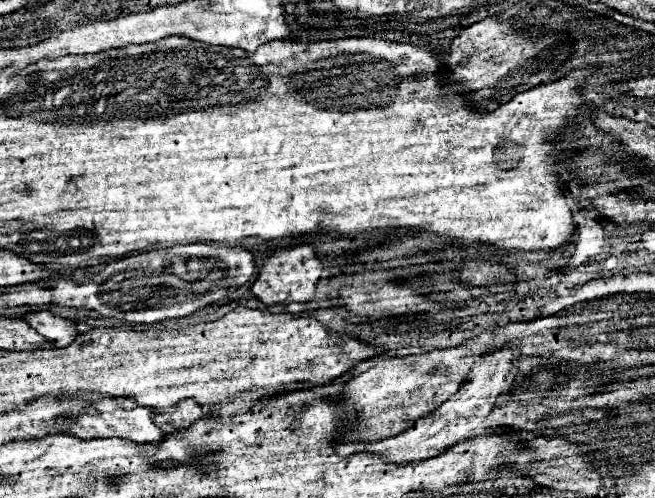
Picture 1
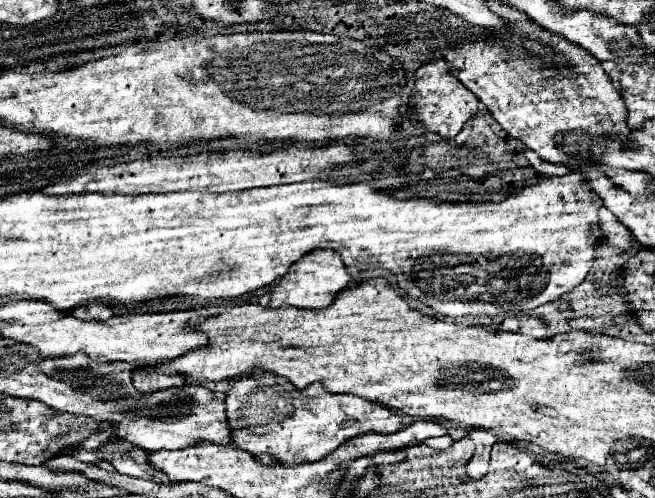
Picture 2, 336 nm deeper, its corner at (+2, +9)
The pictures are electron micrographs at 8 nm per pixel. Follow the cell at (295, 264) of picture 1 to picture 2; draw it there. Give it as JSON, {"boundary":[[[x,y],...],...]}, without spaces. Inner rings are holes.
{"boundary":[[[313,250],[313,254],[307,254],[299,262],[295,262],[289,272],[271,288],[271,302],[269,306],[295,306],[295,308],[307,308],[317,310],[333,304],[333,298],[345,290],[351,284],[351,276],[347,268],[341,264],[341,256],[335,250]]]}

